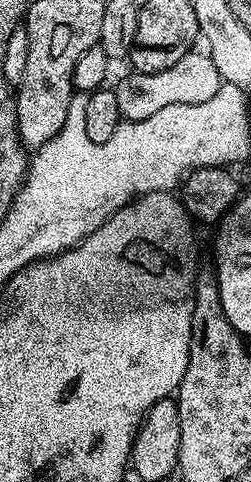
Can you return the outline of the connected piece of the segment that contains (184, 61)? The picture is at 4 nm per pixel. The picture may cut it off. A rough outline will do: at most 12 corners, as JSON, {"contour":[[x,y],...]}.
{"contour":[[203,50],[114,84],[121,120],[210,101],[221,77]]}

